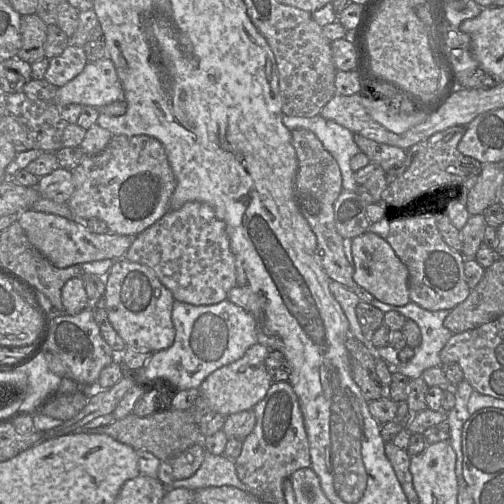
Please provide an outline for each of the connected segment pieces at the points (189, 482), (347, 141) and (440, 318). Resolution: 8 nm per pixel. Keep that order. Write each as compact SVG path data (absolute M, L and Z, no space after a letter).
M205 449L204 460L200 468L191 477L174 480L167 491L176 488L186 488L191 491L207 487L234 486L248 492L248 486L237 476L235 462L224 455L213 455Z
M283 114L282 122L290 131L295 129L312 131L338 163L342 175L342 188L357 192L357 184L354 171L350 167L350 161L361 151L354 141L353 132L332 120L323 118L320 114L310 118Z
M373 299L371 304L383 313L394 310L401 313L406 319L413 320L420 328L421 343L414 349L414 356L407 363L390 366L390 372L397 371L410 379L418 378L424 370L441 367L440 352L452 337L453 333L444 326L444 319L450 310L429 311L414 302L405 306L394 306Z

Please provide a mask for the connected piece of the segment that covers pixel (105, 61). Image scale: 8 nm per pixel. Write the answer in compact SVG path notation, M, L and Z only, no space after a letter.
M102 58L95 62L88 62L83 71L64 86L58 87L53 103L58 107L68 104L80 104L102 108L116 101L123 100L124 89L117 75L114 63L110 58Z

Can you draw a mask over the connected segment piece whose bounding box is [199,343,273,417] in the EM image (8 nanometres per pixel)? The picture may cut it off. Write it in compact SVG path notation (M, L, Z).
M257 343L251 346L242 358L215 370L202 382L199 393L207 399L211 411L227 417L254 409L254 406L265 397L273 383L265 365L270 350L267 346Z

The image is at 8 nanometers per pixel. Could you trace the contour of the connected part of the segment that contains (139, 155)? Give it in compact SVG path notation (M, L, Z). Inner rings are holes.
M147 135L113 136L100 153L84 156L72 171L74 192L67 202L74 219L104 221L109 233L137 236L170 210L177 181L164 146Z

